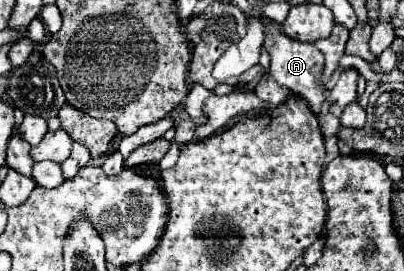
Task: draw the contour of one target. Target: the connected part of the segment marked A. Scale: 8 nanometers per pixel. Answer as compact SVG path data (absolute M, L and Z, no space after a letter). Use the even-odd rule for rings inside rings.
M273 23L269 33L265 35L265 47L267 47L269 55L271 55L271 71L269 71L269 75L281 87L287 87L297 97L305 99L313 113L319 113L321 103L325 101L325 89L321 85L321 81L323 81L323 63L325 63L323 53L317 51L311 43L301 43L301 41L289 39L287 35L283 35L279 31L277 23Z

